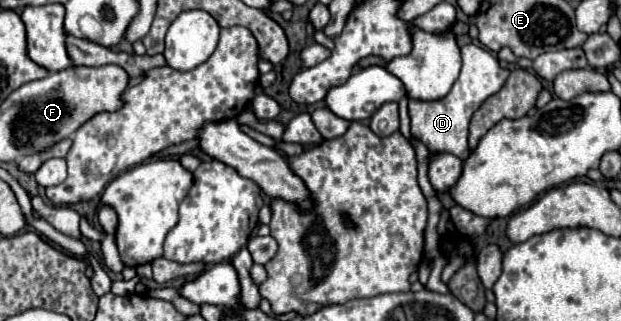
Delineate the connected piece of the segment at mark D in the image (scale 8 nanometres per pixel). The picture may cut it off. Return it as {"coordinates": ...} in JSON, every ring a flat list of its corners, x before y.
{"coordinates":[[465,45,461,47,461,55,463,55,461,75,453,83,451,91,443,99,435,99,435,101,409,99,409,117,411,117,411,135,417,137,421,143,425,143,429,149,453,153,459,159,465,159,469,155,469,145,467,145,469,119,489,95,497,93,503,87,509,71,499,67,499,61,483,47]]}

